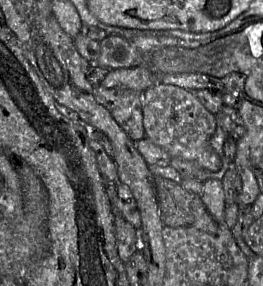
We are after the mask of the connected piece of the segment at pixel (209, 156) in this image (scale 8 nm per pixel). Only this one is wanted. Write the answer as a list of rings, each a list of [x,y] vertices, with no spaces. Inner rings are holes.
[[[156,83],[143,92],[142,109],[145,137],[163,148],[171,158],[193,161],[213,172],[220,170],[221,159],[210,144],[217,129],[216,117],[192,91],[172,84]]]

